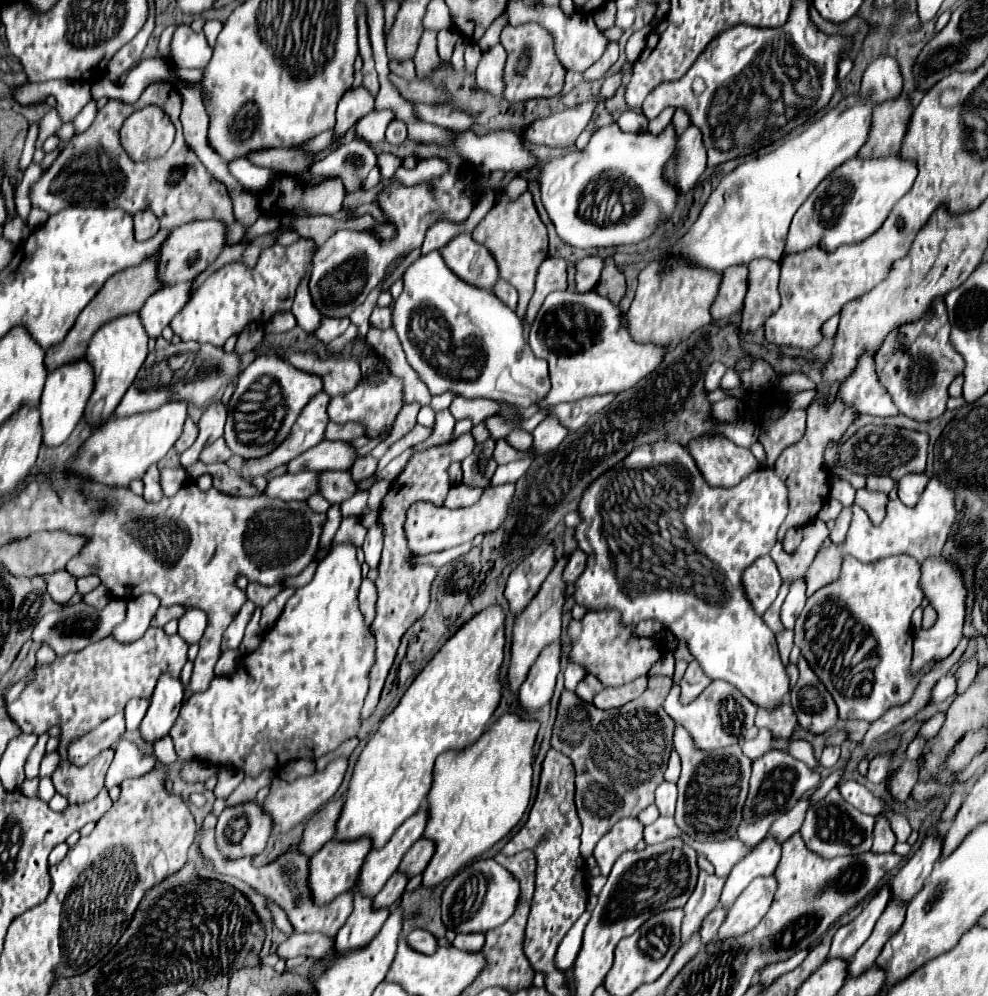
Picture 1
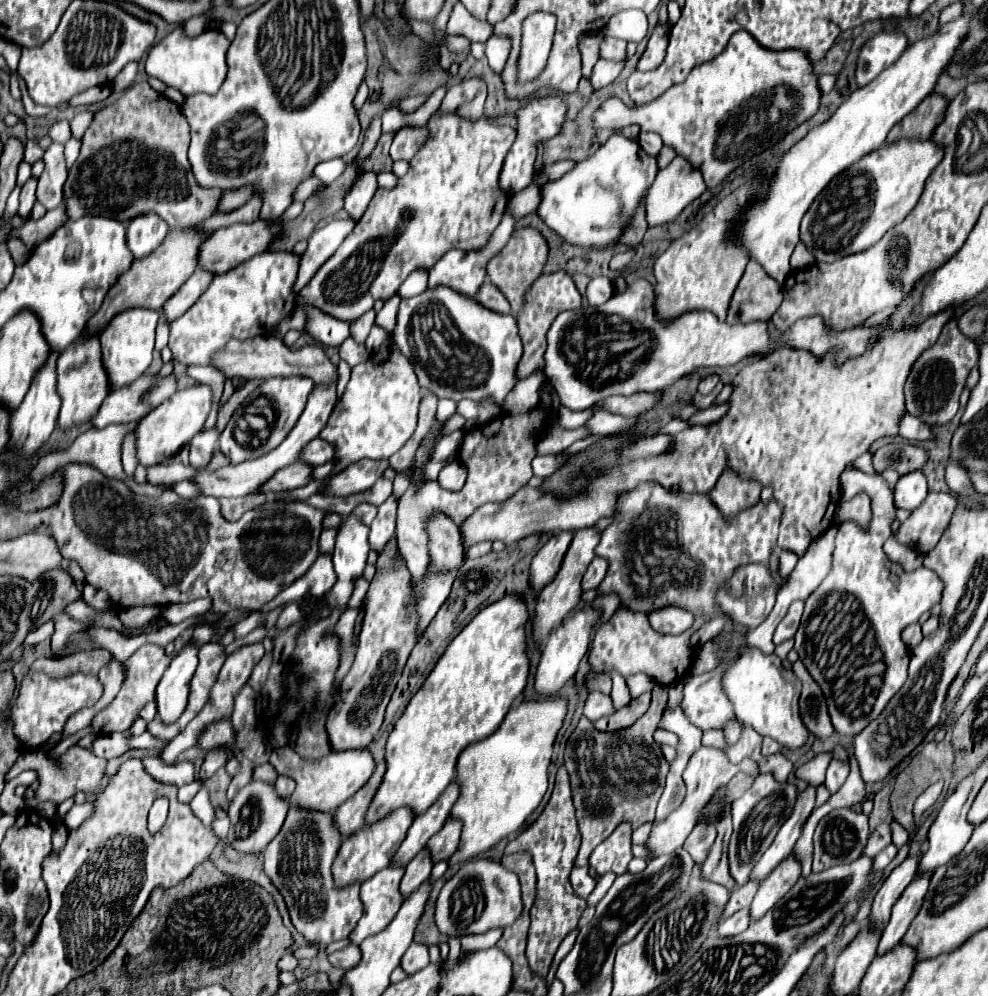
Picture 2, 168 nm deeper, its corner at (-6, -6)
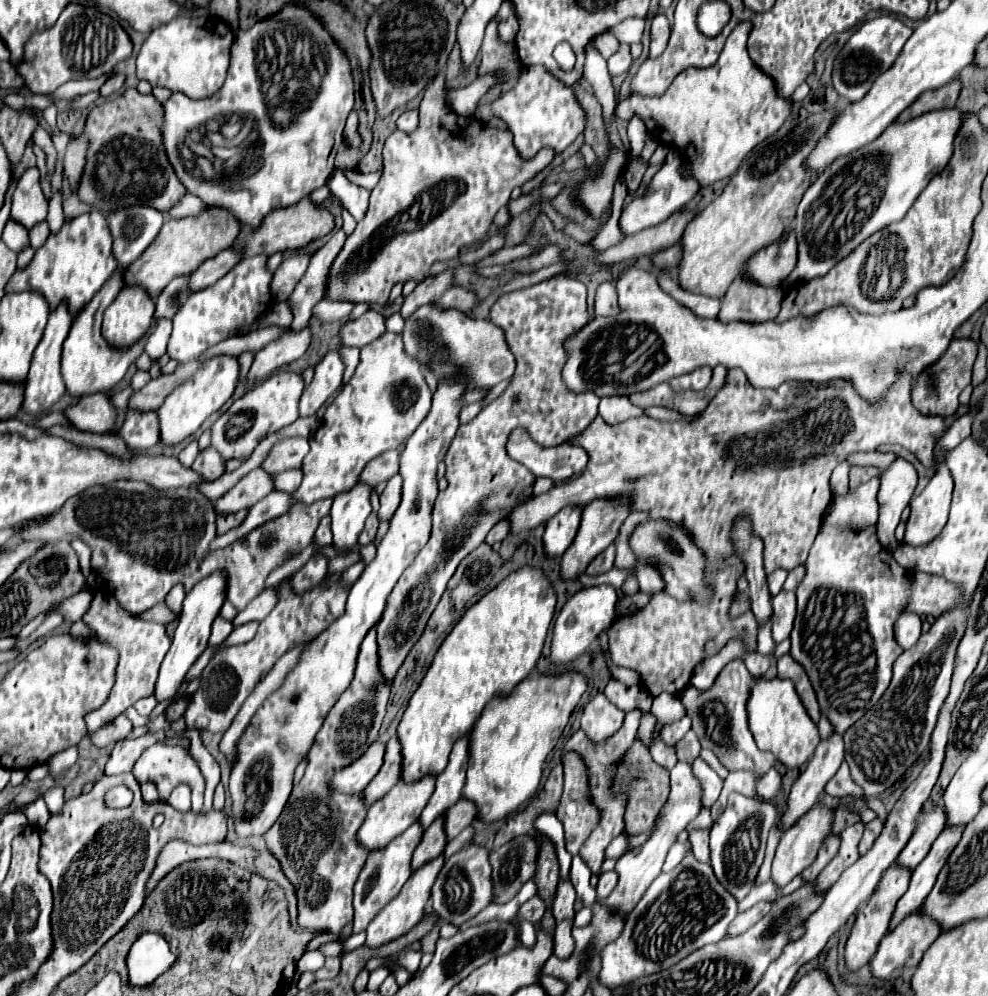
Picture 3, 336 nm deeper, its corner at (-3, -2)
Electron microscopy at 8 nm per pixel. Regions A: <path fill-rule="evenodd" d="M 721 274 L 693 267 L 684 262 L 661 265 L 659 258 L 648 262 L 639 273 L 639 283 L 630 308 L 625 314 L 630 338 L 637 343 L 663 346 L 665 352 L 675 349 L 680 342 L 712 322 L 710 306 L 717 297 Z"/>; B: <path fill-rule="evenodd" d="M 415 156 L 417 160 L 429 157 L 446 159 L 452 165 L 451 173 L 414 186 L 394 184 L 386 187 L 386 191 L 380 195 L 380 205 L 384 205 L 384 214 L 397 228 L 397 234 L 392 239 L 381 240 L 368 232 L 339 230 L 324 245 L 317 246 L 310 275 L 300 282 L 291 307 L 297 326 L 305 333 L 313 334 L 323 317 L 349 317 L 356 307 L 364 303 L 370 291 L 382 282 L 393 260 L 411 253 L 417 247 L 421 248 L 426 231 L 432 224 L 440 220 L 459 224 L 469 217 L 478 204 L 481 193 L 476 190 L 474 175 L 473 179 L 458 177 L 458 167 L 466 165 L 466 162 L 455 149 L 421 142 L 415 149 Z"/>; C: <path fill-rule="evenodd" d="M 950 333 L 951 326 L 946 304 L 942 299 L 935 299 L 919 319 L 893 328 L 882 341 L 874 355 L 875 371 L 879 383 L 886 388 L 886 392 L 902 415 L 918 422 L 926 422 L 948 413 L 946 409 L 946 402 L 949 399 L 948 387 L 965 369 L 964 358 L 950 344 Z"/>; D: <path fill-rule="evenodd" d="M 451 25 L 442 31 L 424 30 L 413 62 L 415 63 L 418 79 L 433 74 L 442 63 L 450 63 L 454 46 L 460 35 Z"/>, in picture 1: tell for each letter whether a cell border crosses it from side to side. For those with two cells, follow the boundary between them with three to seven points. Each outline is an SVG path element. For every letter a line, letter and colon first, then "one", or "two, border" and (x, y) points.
A: one
B: two, border (309, 275), (308, 291), (312, 303), (323, 316)
C: one
D: two, border (437, 32), (435, 34), (435, 48), (442, 62)

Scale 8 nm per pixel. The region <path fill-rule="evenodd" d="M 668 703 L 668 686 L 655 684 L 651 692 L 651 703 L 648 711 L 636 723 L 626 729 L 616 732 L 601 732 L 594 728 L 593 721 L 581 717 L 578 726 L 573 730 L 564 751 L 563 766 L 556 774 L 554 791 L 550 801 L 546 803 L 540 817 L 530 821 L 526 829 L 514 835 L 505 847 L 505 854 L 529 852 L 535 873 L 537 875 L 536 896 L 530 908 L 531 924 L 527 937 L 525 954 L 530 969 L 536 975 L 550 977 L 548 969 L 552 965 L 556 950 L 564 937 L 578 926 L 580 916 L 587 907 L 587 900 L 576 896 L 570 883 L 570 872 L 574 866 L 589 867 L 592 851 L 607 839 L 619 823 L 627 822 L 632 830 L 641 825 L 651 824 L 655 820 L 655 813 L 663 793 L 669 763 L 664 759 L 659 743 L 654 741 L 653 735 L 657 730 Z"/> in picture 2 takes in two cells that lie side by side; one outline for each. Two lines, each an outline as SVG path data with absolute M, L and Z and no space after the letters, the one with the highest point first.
M655 684L648 711L630 727L616 732L601 732L594 728L593 721L582 716L565 743L563 767L568 770L581 836L575 866L589 867L592 851L612 834L619 823L627 822L632 830L636 830L641 825L654 822L669 763L653 735L667 703L668 686Z
M563 766L559 767L555 780L556 785L550 801L546 803L540 817L530 821L529 826L511 837L505 846L505 854L529 852L533 860L537 875L537 891L534 904L529 911L531 924L525 954L532 972L544 978L550 977L548 969L552 965L558 946L564 937L578 926L580 916L587 907L587 900L576 896L569 879L581 845L581 836L575 817L568 770Z

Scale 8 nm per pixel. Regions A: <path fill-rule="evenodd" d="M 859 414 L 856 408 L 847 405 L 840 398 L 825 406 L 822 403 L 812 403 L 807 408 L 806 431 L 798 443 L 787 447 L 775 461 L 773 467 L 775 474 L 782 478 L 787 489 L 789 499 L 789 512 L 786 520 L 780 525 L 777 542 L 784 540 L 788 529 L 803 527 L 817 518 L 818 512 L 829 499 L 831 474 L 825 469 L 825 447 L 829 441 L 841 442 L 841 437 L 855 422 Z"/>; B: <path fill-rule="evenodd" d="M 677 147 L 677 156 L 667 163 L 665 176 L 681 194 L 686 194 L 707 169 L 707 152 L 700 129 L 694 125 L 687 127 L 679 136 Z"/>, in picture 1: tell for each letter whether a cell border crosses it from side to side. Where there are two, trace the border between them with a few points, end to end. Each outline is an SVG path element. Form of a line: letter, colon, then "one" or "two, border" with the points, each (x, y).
A: one
B: one

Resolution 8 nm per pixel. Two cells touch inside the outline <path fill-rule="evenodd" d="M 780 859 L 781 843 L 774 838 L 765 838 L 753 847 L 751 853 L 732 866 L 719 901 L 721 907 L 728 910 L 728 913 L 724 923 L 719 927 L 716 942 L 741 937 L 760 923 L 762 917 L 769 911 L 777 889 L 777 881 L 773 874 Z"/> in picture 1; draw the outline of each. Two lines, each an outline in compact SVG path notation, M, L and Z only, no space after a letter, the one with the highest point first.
M765 838L753 847L742 860L732 866L727 875L719 904L729 910L746 886L758 877L773 876L781 859L781 843L774 838Z
M774 876L751 881L729 908L724 923L719 927L716 942L741 937L756 927L769 911L776 889Z

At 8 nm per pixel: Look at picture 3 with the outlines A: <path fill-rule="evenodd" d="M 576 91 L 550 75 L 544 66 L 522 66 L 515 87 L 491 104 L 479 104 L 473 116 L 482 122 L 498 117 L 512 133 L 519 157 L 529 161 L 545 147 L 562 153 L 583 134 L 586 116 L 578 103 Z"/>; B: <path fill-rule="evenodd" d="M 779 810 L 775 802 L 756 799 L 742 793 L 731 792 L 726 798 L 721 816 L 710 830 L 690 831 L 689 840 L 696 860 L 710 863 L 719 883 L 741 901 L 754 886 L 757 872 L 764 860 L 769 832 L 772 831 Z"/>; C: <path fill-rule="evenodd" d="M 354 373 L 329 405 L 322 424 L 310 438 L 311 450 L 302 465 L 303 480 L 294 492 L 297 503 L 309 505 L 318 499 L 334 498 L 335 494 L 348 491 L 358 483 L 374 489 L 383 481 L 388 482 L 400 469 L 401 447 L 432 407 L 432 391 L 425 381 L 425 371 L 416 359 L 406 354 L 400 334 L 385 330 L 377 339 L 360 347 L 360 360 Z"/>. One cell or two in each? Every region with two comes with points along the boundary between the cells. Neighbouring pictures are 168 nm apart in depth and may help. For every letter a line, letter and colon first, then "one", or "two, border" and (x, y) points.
A: one
B: two, border (710, 830), (708, 842), (710, 862)
C: two, border (400, 449), (384, 450), (375, 456), (360, 471), (357, 476), (358, 482)

